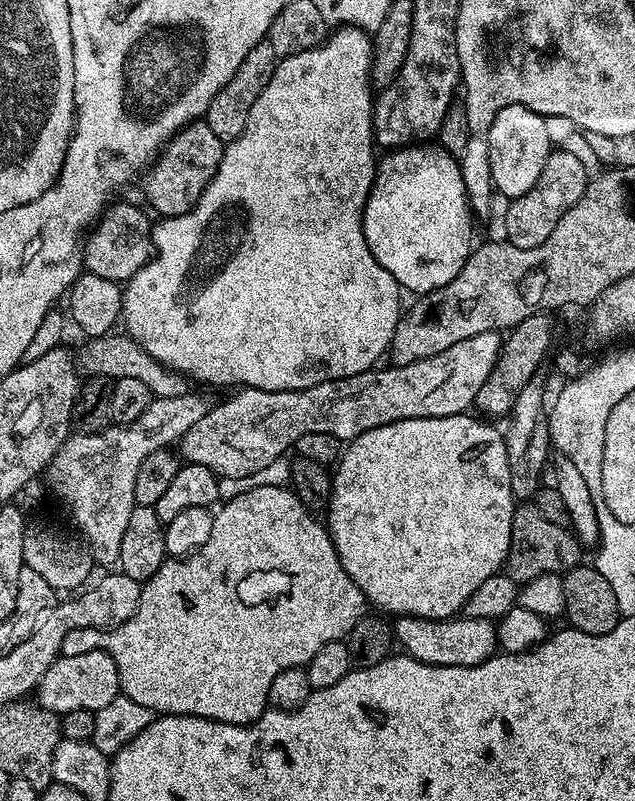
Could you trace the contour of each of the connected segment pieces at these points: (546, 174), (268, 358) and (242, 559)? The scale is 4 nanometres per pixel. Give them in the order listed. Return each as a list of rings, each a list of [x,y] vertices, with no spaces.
[[[553,150],[546,158],[546,166],[542,166],[542,174],[538,174],[538,182],[526,190],[526,194],[515,197],[512,204],[504,212],[504,232],[508,243],[523,248],[533,248],[542,246],[546,238],[550,238],[550,233],[554,231],[554,226],[558,226],[558,218],[570,210],[582,198],[586,190],[590,177],[583,169],[578,158],[573,154],[563,150]]]
[[[340,26],[335,29],[336,32],[327,37],[323,42],[316,45],[310,50],[302,50],[295,52],[293,56],[283,57],[277,63],[274,74],[270,78],[270,82],[266,82],[266,90],[262,90],[262,94],[258,94],[258,102],[254,102],[254,106],[250,106],[250,118],[246,122],[246,130],[242,130],[242,134],[238,139],[231,141],[224,149],[224,157],[218,166],[218,170],[214,174],[214,178],[206,186],[206,190],[198,198],[191,210],[181,216],[166,216],[157,223],[152,230],[152,247],[154,255],[152,259],[146,262],[146,266],[142,266],[140,270],[133,274],[123,285],[122,291],[122,328],[127,335],[138,342],[138,346],[142,346],[142,350],[146,350],[146,354],[150,354],[150,358],[154,358],[158,362],[162,362],[167,368],[172,368],[176,372],[183,372],[185,377],[191,378],[193,381],[205,380],[208,384],[236,384],[232,386],[243,386],[245,388],[261,388],[262,390],[270,390],[271,392],[281,392],[282,390],[302,390],[310,386],[318,386],[327,380],[337,380],[338,378],[350,378],[354,374],[362,374],[369,370],[375,369],[381,363],[380,355],[387,353],[392,346],[394,338],[394,330],[398,326],[402,315],[402,307],[400,308],[400,296],[402,297],[402,289],[400,283],[393,278],[390,270],[386,270],[382,266],[378,266],[378,262],[374,258],[374,254],[370,254],[370,246],[366,246],[366,234],[364,233],[364,207],[368,201],[368,195],[372,189],[372,183],[376,177],[376,166],[378,163],[377,149],[374,147],[374,133],[372,131],[372,110],[374,107],[374,89],[372,86],[372,41],[369,33],[362,28],[353,28],[351,26]]]
[[[257,484],[238,494],[238,498],[221,503],[219,508],[214,515],[214,530],[210,530],[210,538],[197,552],[183,558],[165,559],[163,566],[149,580],[143,581],[138,610],[134,610],[130,619],[119,624],[117,628],[107,630],[91,626],[70,630],[70,634],[66,634],[64,639],[62,652],[63,655],[73,656],[79,652],[101,648],[106,654],[110,654],[110,658],[114,658],[114,664],[118,666],[121,693],[134,698],[134,702],[146,706],[153,714],[201,716],[207,720],[217,720],[227,724],[252,724],[263,712],[269,711],[268,695],[274,677],[282,674],[282,670],[305,667],[310,662],[310,658],[318,654],[320,647],[326,646],[326,642],[344,640],[348,632],[354,630],[357,622],[365,616],[366,601],[362,590],[358,590],[354,578],[346,574],[327,527],[321,521],[319,524],[312,517],[315,516],[313,509],[303,504],[291,487],[279,484]]]

